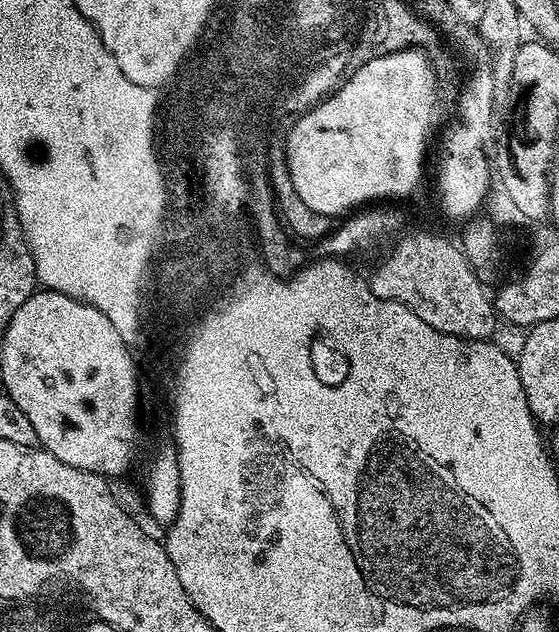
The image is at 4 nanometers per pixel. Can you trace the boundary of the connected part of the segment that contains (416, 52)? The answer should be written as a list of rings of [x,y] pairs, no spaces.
[[[421,48],[394,49],[388,54],[381,54],[377,58],[362,61],[360,64],[362,66],[359,67],[358,65],[352,71],[348,82],[337,86],[328,97],[323,98],[316,106],[300,115],[288,127],[283,138],[285,141],[286,164],[295,176],[297,190],[309,202],[318,202],[321,208],[340,209],[346,207],[353,210],[354,208],[364,207],[366,204],[376,203],[378,200],[405,200],[405,197],[421,182],[421,165],[425,162],[425,137],[429,134],[429,125],[432,124],[433,118],[435,119],[435,107],[437,105],[436,77],[433,75],[431,63],[426,57],[426,51]]]

